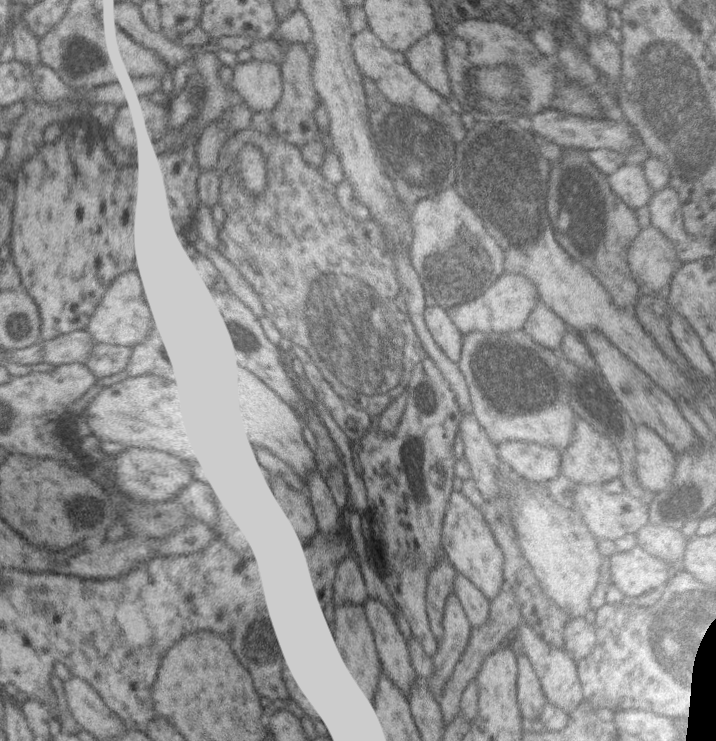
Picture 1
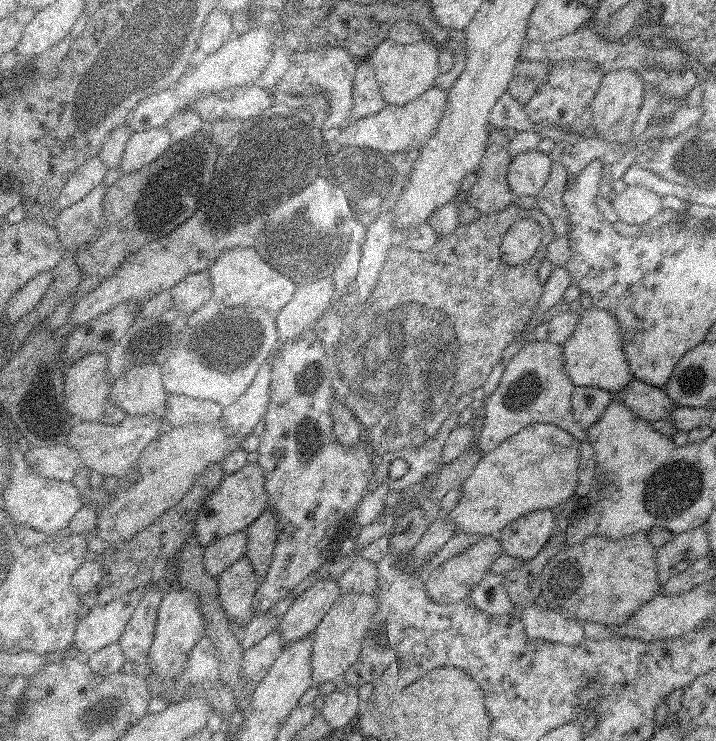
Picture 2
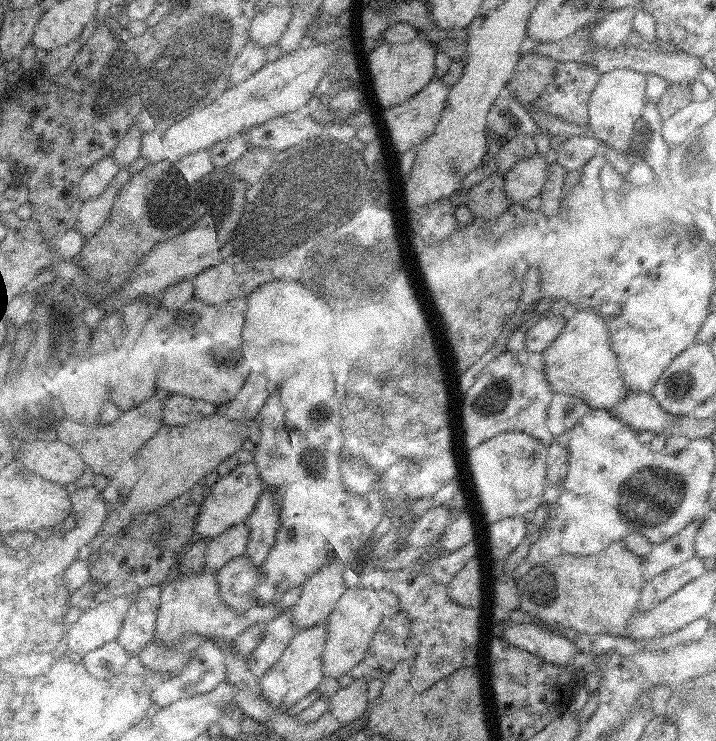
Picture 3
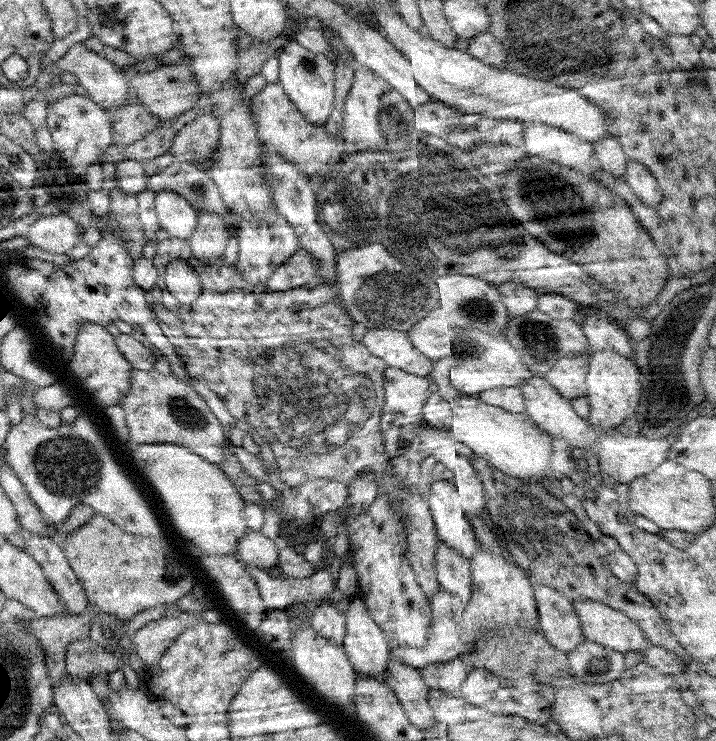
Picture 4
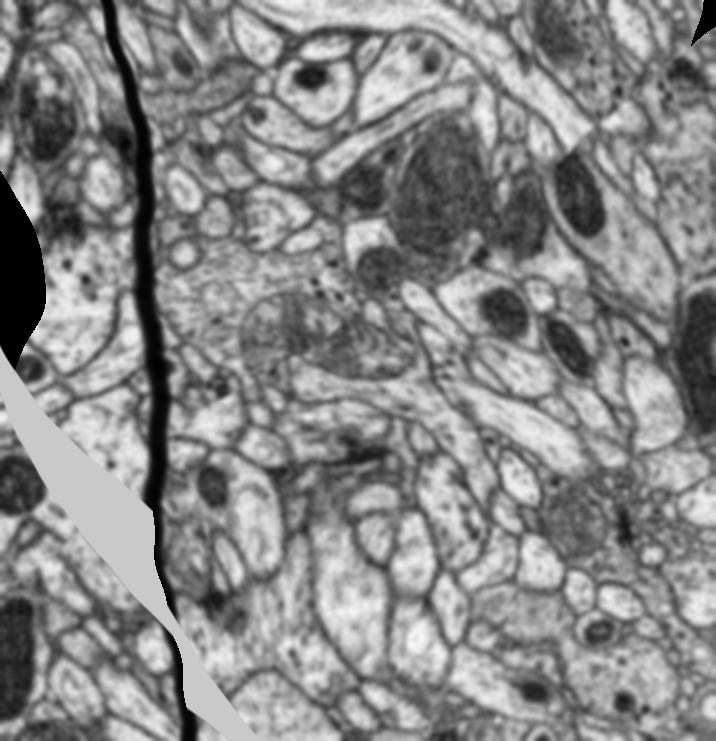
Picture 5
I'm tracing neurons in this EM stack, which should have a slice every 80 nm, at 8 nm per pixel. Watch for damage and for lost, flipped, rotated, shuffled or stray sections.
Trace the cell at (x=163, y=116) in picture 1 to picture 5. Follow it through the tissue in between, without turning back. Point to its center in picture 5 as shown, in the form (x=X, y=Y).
(x=104, y=186)

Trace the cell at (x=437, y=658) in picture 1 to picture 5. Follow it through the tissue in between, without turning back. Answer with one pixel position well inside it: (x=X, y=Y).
(x=498, y=562)

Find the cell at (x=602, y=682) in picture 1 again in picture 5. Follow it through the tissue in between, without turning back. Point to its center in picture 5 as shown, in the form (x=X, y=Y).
(x=708, y=573)

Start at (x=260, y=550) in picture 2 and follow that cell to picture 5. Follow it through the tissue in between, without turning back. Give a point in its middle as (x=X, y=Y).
(x=280, y=314)

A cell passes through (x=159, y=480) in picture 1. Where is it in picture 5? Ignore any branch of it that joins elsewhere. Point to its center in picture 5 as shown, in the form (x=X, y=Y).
(x=183, y=454)

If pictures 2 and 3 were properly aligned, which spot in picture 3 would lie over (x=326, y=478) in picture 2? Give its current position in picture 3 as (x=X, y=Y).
(x=338, y=512)

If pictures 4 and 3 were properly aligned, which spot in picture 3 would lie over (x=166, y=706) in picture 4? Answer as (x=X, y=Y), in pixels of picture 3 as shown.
(x=545, y=719)

